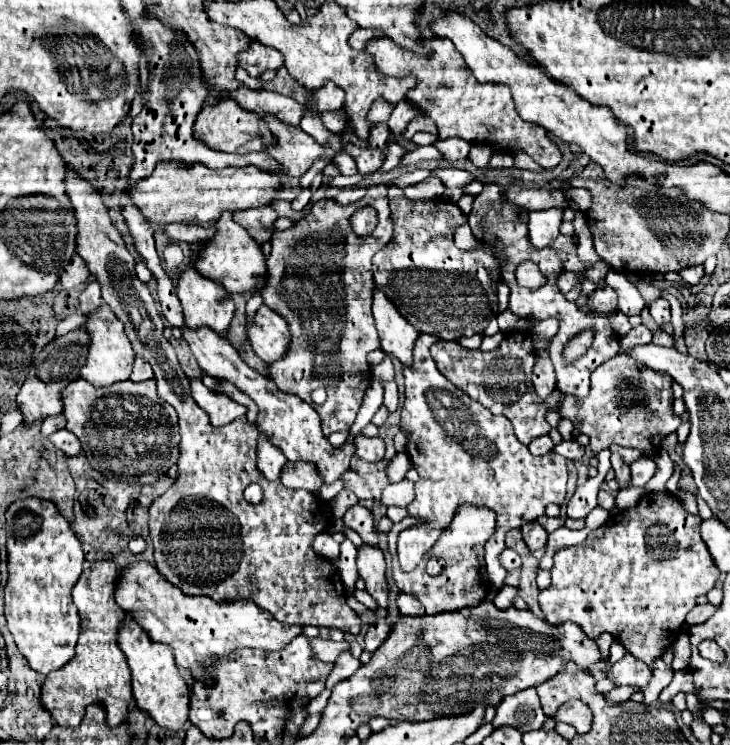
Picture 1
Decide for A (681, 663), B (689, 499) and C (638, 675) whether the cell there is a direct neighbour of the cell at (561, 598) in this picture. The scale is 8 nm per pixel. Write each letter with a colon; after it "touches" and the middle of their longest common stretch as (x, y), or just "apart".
A: touches (676, 638)
B: touches (683, 506)
C: touches (639, 658)

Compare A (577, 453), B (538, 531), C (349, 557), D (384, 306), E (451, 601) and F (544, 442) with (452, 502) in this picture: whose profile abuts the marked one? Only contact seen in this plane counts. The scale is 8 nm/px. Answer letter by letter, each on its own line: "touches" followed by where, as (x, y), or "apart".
A: touches (560, 454)
B: touches (528, 520)
C: apart
D: touches (412, 353)
E: touches (441, 533)
F: touches (537, 455)

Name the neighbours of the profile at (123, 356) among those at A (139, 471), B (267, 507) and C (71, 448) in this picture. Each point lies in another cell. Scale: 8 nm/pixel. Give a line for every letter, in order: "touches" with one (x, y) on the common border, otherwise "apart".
A: touches (102, 386)
B: touches (123, 326)
C: apart

